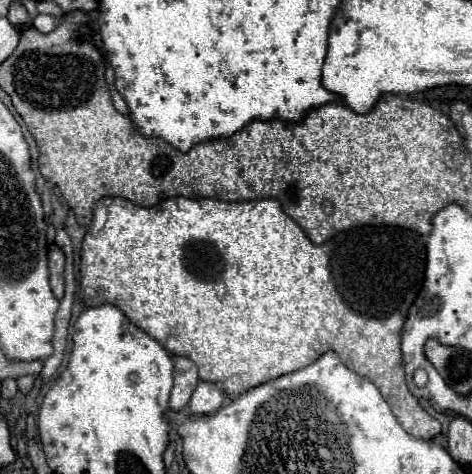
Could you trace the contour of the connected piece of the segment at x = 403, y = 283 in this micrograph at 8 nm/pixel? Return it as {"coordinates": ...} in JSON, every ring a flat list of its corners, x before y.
{"coordinates":[[177,196,177,198,167,198,167,200,163,200,163,202,159,202,157,206,151,206,151,208,131,204,125,198,103,198,96,203,91,224,87,228,85,238,83,238,83,252,81,252,79,262,79,292,77,294,83,302,83,306,87,306,87,308,95,308,95,306,101,306,101,304,113,304,113,306,121,308,121,312,135,326,139,326,143,332,153,336,171,356,191,358,199,368,199,378,203,382,217,384,219,390,223,390,229,396,239,396,239,394,243,394,243,392,247,392,255,386,261,386,261,384,273,380,273,378,279,378,283,374,301,370,309,362,315,362,327,350,333,350,347,368,351,368,353,372,369,378,379,388,381,396,391,406,397,422,403,426,405,432,409,432,411,436,421,438,421,440,431,440,441,432,441,424,435,418,431,418,419,406,419,402,413,394,409,394,409,388,405,384,403,360,401,360,401,328,403,328,403,322,409,314,411,304,415,302,415,298,421,290,421,282,423,282,423,276,425,276,425,258,427,258,425,240,413,230,393,228,393,226,379,226,379,232,373,226,363,226,361,232,359,230,349,230,347,234,337,234,329,242,317,246,281,210,281,204,275,198,225,202,215,200,215,198]]}

